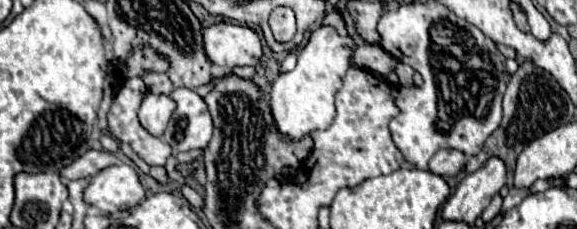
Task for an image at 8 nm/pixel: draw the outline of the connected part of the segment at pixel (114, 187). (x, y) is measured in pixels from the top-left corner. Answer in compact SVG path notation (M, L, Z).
M113 165L99 171L85 189L85 201L105 213L115 213L141 203L145 189L129 165Z

